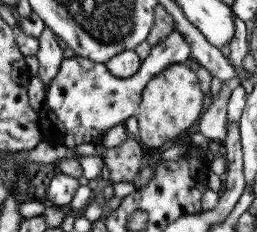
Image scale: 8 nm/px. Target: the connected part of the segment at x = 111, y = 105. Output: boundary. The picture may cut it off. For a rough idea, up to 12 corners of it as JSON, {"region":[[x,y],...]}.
{"region":[[177,29],[117,78],[87,57],[62,60],[38,112],[61,145],[100,142],[139,112],[145,85],[183,64]]}

